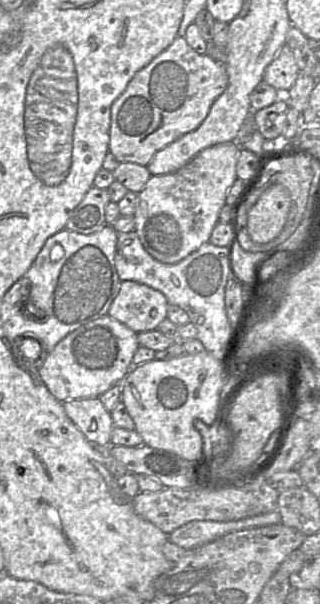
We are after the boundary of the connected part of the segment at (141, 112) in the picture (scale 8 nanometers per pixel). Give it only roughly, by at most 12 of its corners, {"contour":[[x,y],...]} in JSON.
{"contour":[[177,36],[113,102],[109,151],[147,166],[201,125],[223,63]]}

